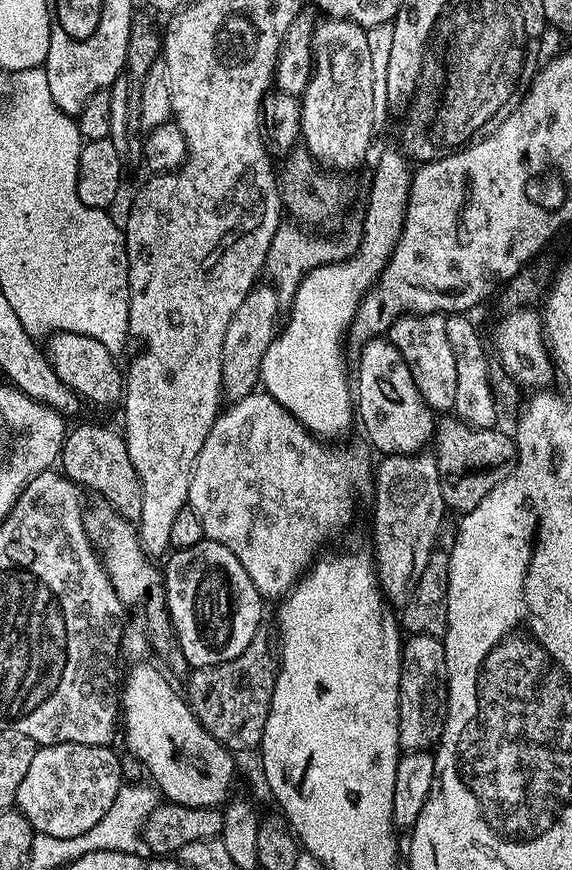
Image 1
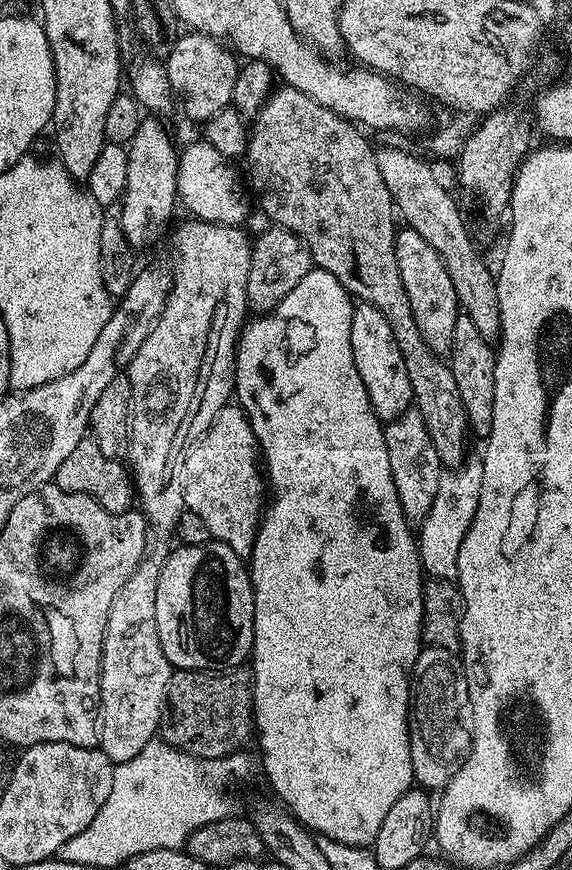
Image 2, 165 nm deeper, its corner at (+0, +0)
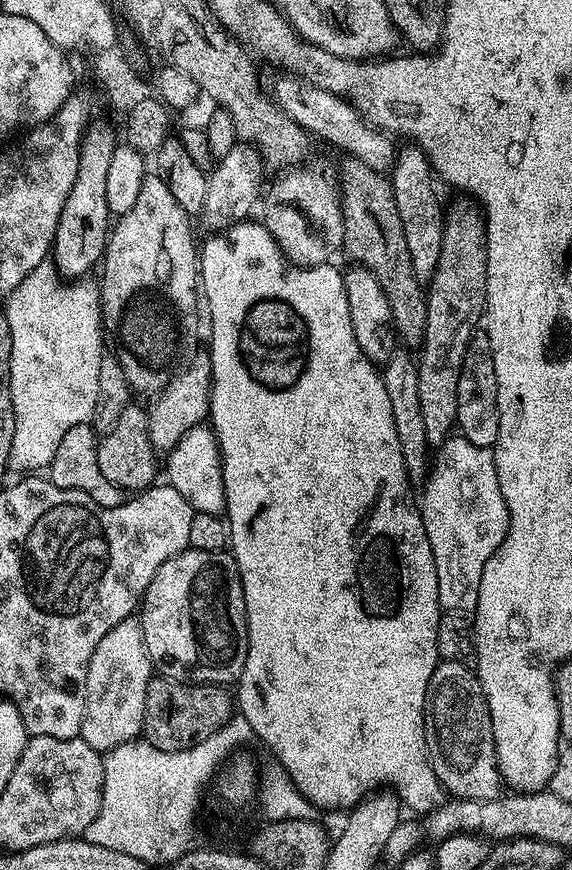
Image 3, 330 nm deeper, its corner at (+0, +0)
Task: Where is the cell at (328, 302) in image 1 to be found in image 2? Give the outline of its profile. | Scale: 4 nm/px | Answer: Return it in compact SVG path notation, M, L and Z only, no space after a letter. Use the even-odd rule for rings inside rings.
M319 270L308 272L306 278L302 278L302 282L298 282L298 286L294 286L294 290L282 298L273 312L257 315L252 318L256 320L249 319L241 327L240 339L236 342L234 396L248 416L254 438L260 445L260 455L266 465L267 487L276 491L273 496L271 493L262 513L250 557L254 594L254 638L250 653L252 710L254 732L258 740L260 736L260 752L264 755L264 772L268 775L269 786L276 791L275 799L305 828L355 848L366 848L375 844L378 830L390 806L394 806L394 802L398 802L398 798L402 798L402 794L406 794L414 784L408 737L409 677L424 635L422 622L426 573L420 567L420 545L414 535L413 525L404 517L398 502L398 490L394 490L394 474L390 470L384 424L372 409L366 386L362 386L362 374L358 374L358 366L354 366L354 354L350 350L353 307L353 297L341 286L338 278L334 278L334 274Z

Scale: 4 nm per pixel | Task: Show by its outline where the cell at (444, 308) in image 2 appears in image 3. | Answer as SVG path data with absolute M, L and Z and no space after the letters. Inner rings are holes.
M408 142L395 153L390 169L390 183L394 202L398 206L398 218L402 218L402 234L406 234L406 250L410 250L410 266L421 282L432 279L442 254L442 234L444 233L445 209L440 208L440 200L432 189L434 173L424 152Z

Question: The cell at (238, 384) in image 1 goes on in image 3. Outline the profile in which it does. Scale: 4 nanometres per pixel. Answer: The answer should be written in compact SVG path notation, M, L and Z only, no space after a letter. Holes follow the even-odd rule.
M312 160L281 171L280 176L272 185L267 185L262 196L262 209L264 228L274 238L274 242L280 247L280 254L285 260L301 268L313 268L318 265L327 265L332 256L332 251L343 247L344 242L344 211L340 205L340 186L337 173L328 169L324 160Z

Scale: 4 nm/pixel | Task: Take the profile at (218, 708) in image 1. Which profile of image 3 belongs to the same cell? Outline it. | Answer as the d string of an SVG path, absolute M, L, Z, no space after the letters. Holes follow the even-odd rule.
M154 678L146 690L143 739L158 746L158 750L186 750L202 738L210 738L234 715L234 700L228 697L229 689L219 684L197 684L167 678Z

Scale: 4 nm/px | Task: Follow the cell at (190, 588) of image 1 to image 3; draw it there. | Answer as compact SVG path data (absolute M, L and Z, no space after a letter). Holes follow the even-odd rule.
M187 547L174 558L162 562L158 574L154 574L150 586L144 591L138 619L152 667L161 677L221 686L231 685L231 680L232 683L239 681L246 662L248 623L238 566L227 551L207 552Z

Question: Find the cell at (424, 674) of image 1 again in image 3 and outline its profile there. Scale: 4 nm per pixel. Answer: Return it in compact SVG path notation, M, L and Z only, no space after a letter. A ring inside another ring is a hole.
M441 660L431 671L424 703L424 733L430 766L440 785L457 800L489 800L501 795L492 719L480 679L468 664L449 660Z

